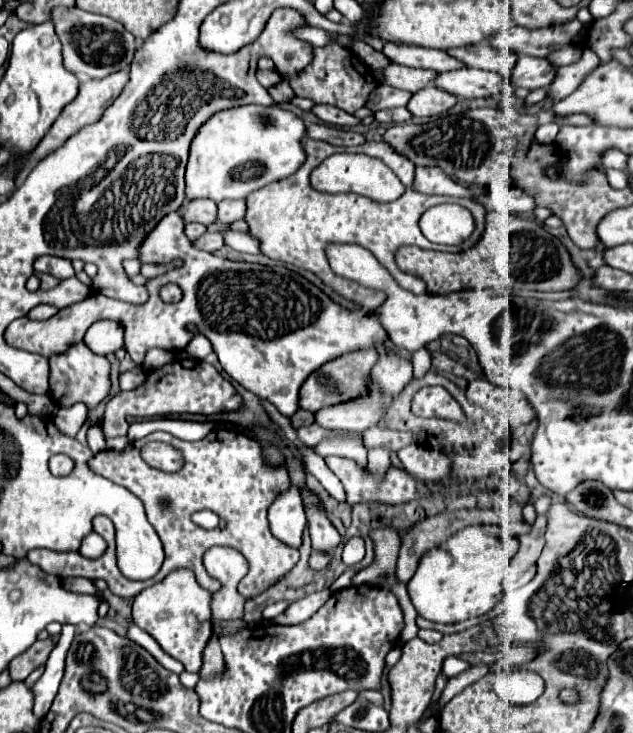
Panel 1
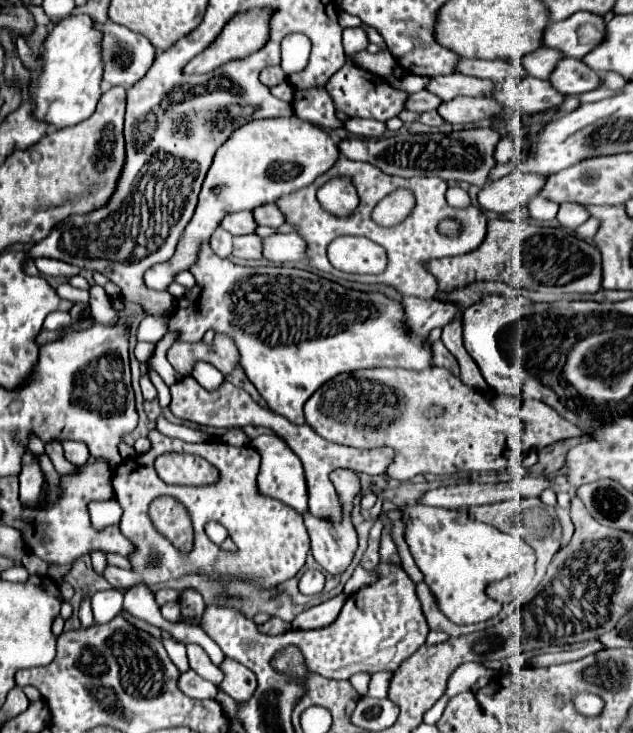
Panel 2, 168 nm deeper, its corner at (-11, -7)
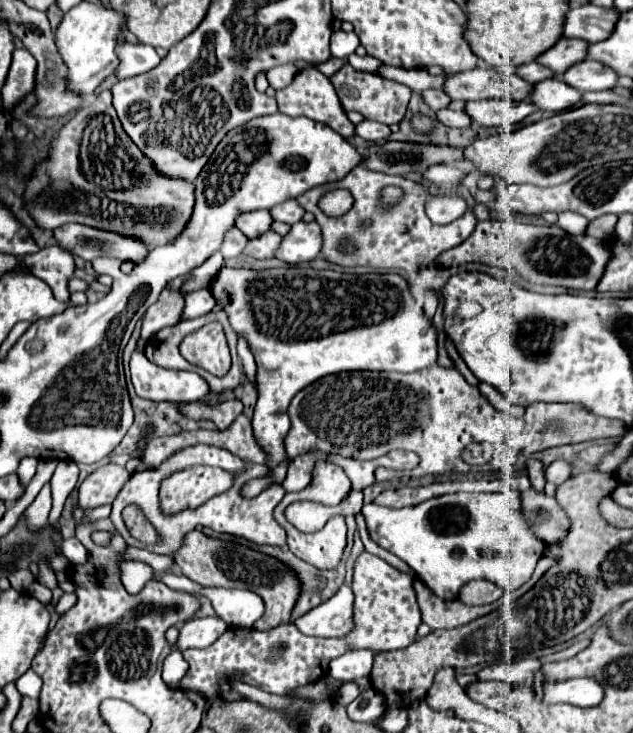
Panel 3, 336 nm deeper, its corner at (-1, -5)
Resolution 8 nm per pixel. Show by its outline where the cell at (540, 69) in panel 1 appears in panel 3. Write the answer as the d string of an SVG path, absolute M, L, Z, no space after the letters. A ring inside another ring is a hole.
M585 59L569 67L561 79L569 83L569 87L577 87L577 91L603 91L613 89L617 85L617 75L613 69L601 65L599 61Z

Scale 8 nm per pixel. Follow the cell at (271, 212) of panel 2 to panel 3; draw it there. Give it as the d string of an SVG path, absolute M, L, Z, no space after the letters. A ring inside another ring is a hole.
M291 199L291 201L279 203L277 207L271 207L269 213L273 215L275 221L283 221L283 223L287 223L287 225L293 225L293 223L297 223L297 221L303 217L305 211L297 205L297 201Z

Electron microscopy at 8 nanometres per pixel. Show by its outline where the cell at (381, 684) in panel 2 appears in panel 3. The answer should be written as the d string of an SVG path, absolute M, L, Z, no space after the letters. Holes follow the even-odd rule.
M345 683L345 685L337 691L337 701L343 703L343 705L347 705L347 703L351 703L353 699L357 699L361 693L363 693L363 689L357 687L355 683Z

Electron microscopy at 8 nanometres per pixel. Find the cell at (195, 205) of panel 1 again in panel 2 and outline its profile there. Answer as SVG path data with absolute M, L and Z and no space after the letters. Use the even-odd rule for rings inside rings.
M239 211L239 213L227 215L221 227L227 229L231 235L249 235L249 233L255 233L257 221L251 211Z

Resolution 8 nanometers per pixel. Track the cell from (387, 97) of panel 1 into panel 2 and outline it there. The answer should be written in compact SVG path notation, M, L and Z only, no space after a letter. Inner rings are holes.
M419 91L419 93L413 93L413 95L411 95L411 101L407 101L407 109L409 109L409 111L419 111L419 113L423 113L423 111L433 111L433 109L437 109L441 103L443 103L443 101L441 101L437 95L433 95L431 91Z

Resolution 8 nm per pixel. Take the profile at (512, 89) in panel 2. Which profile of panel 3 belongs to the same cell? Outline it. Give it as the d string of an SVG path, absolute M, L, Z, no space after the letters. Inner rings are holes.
M559 77L543 79L541 83L533 83L533 95L529 101L543 111L565 111L569 107L575 107L581 103L581 91L565 85Z

